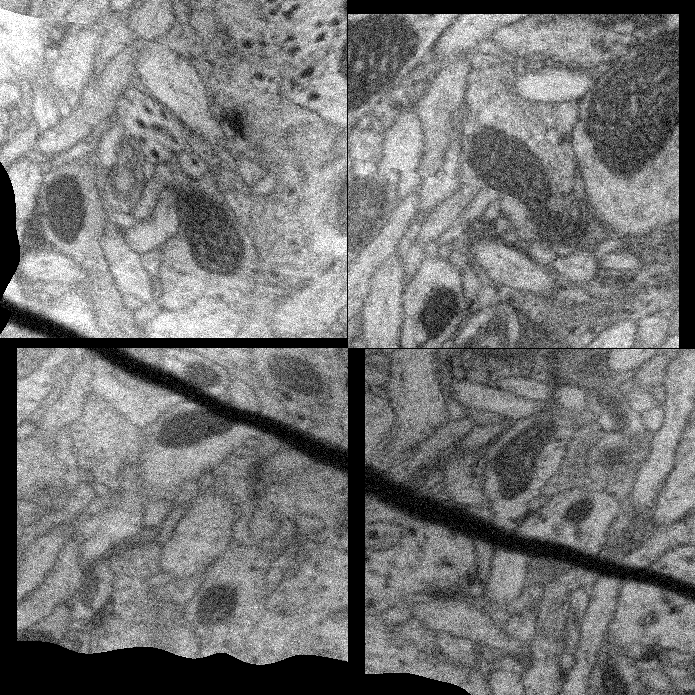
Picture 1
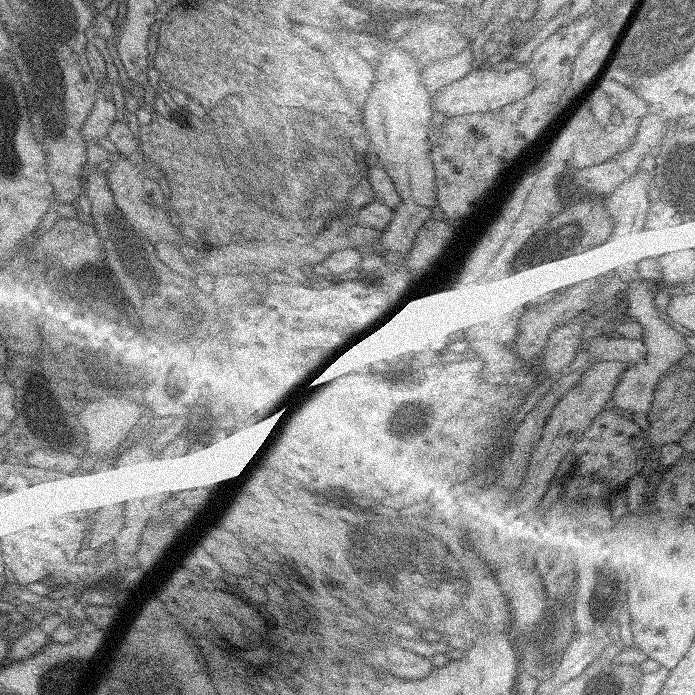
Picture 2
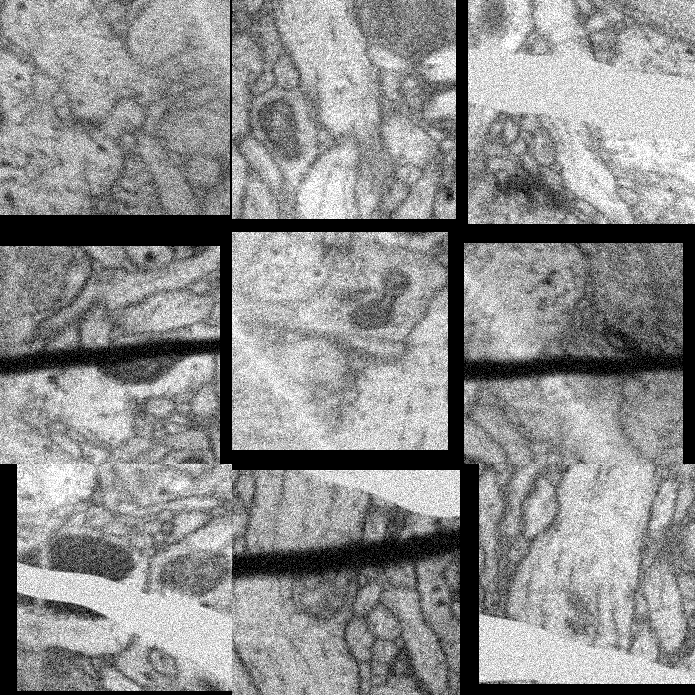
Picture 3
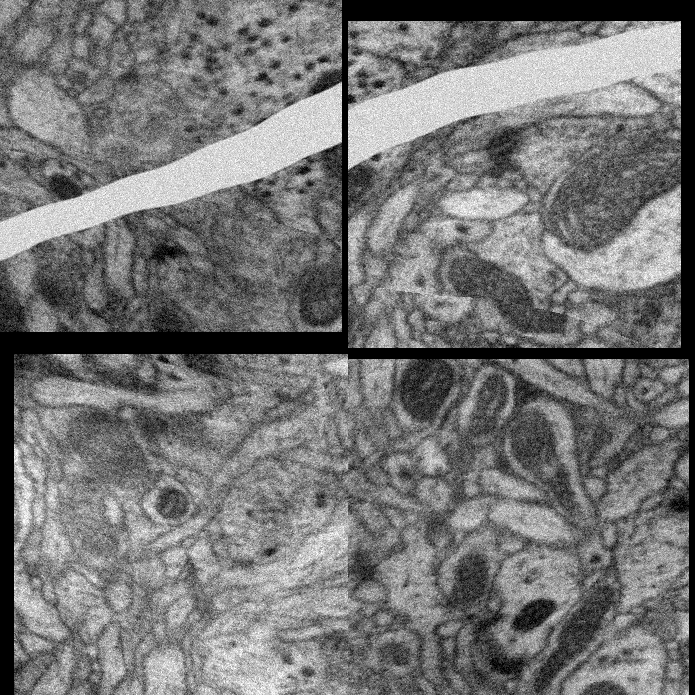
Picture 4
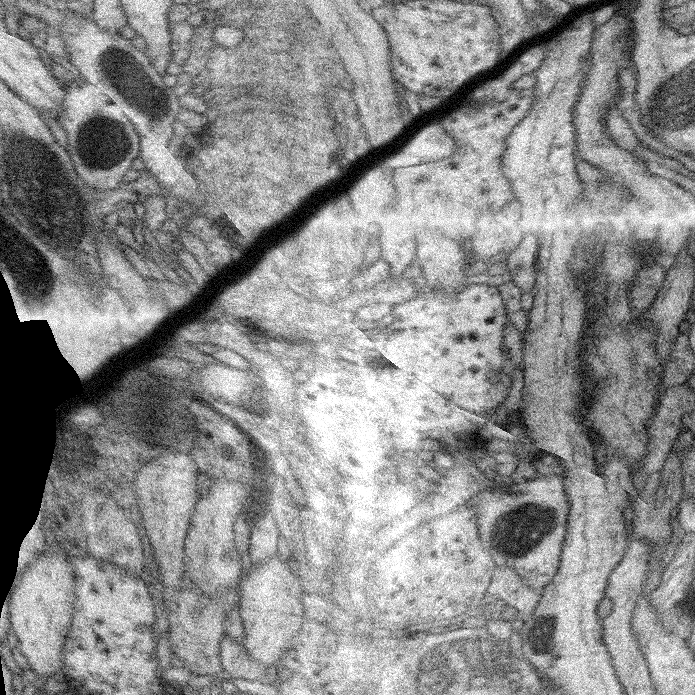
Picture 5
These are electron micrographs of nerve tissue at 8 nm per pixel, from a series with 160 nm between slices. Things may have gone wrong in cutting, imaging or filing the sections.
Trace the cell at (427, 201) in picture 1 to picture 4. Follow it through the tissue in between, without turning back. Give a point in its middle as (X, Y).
(382, 237)

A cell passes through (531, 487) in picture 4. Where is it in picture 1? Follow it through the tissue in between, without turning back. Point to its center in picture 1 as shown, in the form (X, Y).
(528, 388)

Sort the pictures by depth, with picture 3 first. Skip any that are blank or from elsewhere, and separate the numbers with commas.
3, 5, 2, 4, 1

